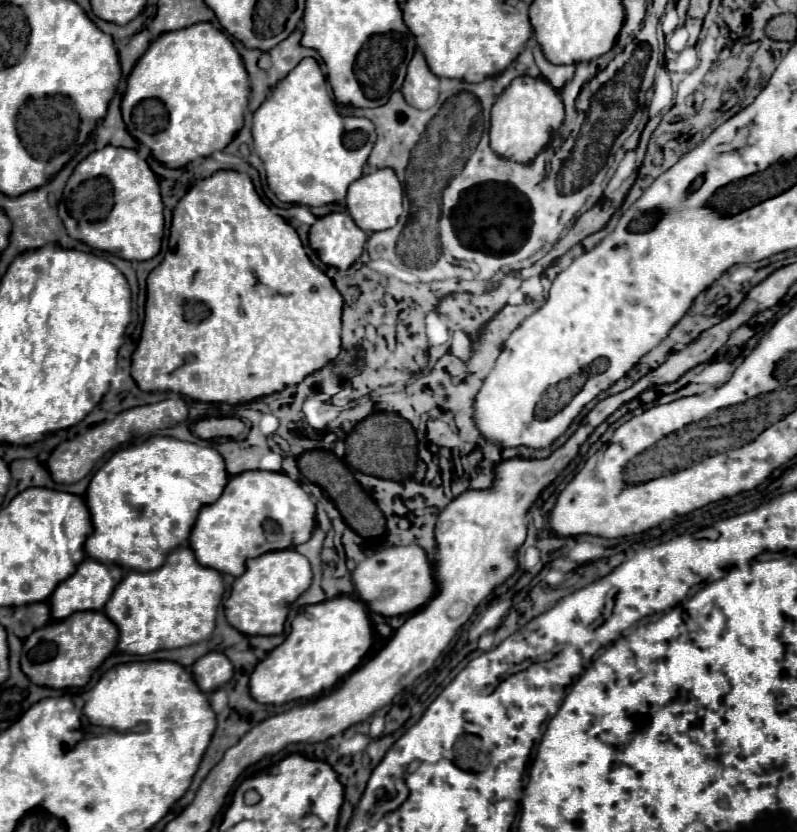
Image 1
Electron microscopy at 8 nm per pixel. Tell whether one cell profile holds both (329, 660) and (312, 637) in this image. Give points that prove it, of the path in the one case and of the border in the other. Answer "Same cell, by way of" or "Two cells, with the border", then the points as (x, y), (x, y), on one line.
Same cell, by way of (320, 649)

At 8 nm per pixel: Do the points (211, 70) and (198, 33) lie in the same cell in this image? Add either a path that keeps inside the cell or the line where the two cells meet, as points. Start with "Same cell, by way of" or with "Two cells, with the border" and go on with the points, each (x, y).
Same cell, by way of (200, 52)

